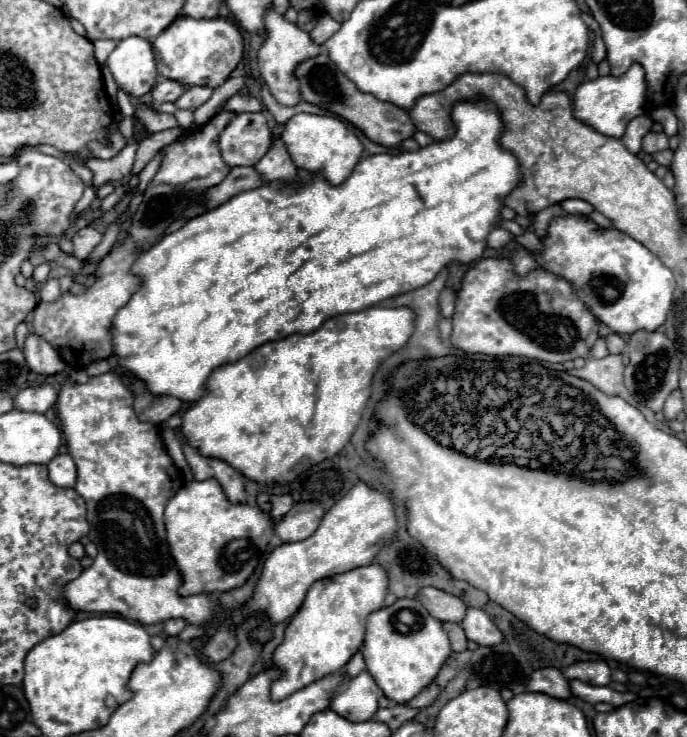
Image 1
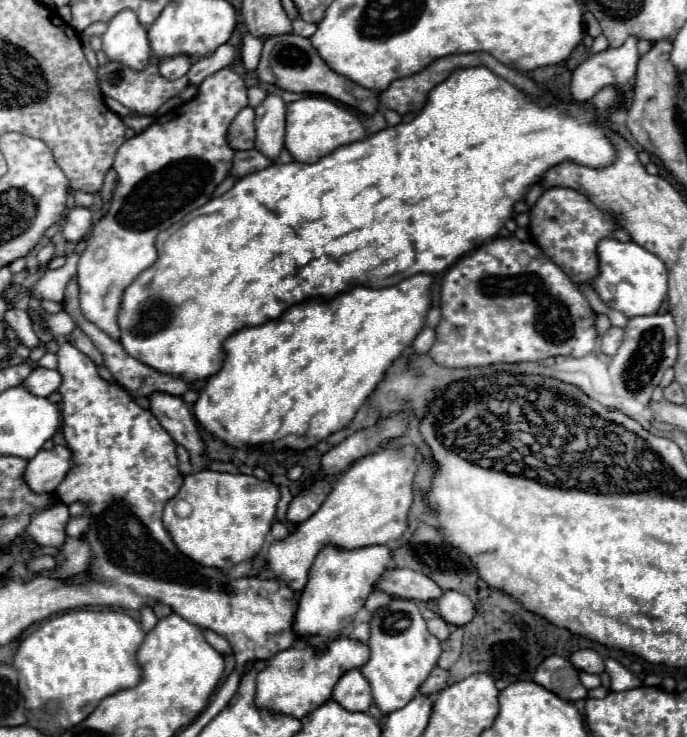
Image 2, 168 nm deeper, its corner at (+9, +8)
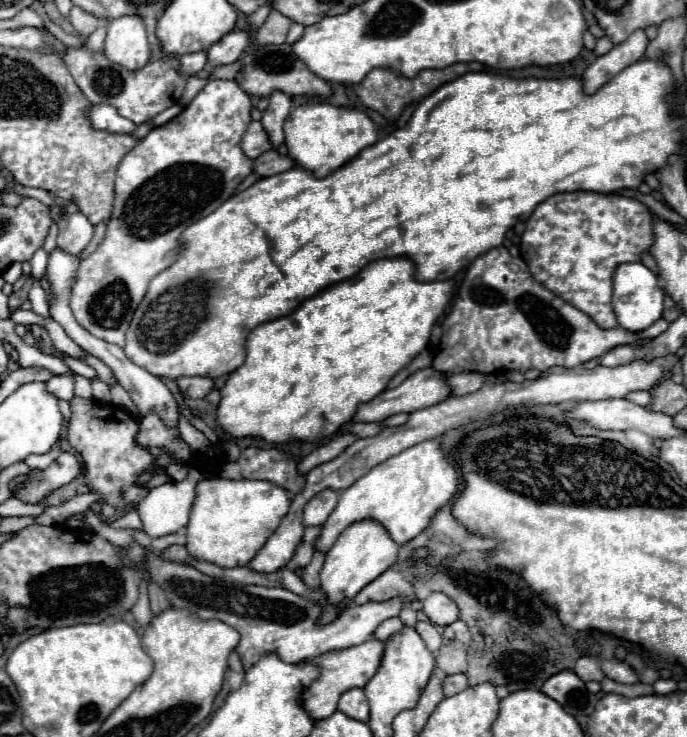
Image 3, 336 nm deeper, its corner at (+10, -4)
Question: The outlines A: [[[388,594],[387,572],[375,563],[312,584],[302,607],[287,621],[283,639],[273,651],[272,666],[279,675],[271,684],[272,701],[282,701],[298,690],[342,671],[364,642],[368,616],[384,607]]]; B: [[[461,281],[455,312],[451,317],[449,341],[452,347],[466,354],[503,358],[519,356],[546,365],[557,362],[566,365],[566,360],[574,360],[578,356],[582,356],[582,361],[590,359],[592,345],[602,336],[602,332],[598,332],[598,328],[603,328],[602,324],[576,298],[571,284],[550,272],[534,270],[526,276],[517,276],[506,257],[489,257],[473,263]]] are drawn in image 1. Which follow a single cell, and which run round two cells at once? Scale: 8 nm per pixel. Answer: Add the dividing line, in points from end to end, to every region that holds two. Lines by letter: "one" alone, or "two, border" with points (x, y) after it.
A: one
B: one

